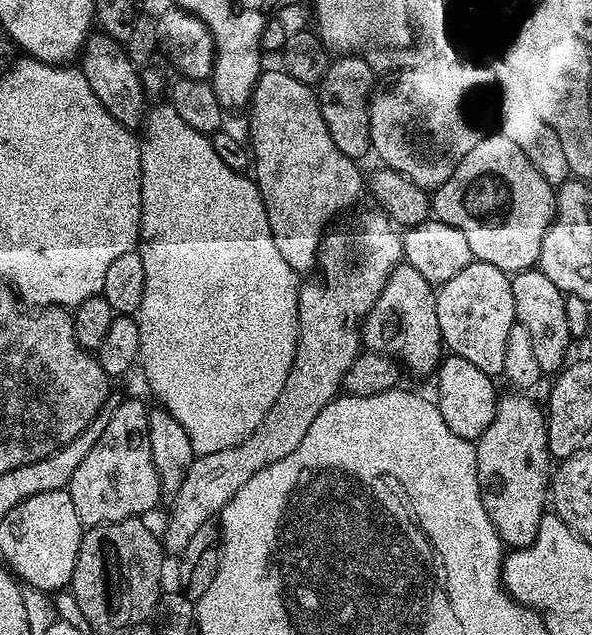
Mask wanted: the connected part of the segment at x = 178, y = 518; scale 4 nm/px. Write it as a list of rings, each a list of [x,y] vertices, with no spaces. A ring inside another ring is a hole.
[[[362,211],[359,215],[351,214],[351,219],[343,218],[342,227],[327,230],[322,236],[322,244],[318,247],[318,261],[316,274],[301,284],[298,288],[298,348],[296,357],[292,361],[292,369],[288,373],[288,381],[284,381],[284,389],[280,389],[280,397],[268,409],[264,421],[260,421],[258,428],[240,445],[234,445],[232,449],[220,449],[220,453],[208,453],[195,458],[193,465],[188,469],[184,477],[184,485],[180,485],[178,492],[172,496],[174,503],[170,507],[170,516],[166,519],[166,532],[161,532],[160,538],[165,550],[181,556],[184,549],[188,549],[188,541],[200,529],[200,525],[217,520],[222,510],[268,465],[288,457],[304,437],[308,437],[308,429],[312,429],[312,421],[322,415],[322,410],[327,405],[339,398],[343,390],[342,382],[344,373],[352,369],[352,361],[363,350],[364,344],[360,334],[360,328],[366,315],[376,305],[384,285],[390,280],[394,268],[399,266],[404,259],[404,235],[395,224],[390,222],[381,211]]]

